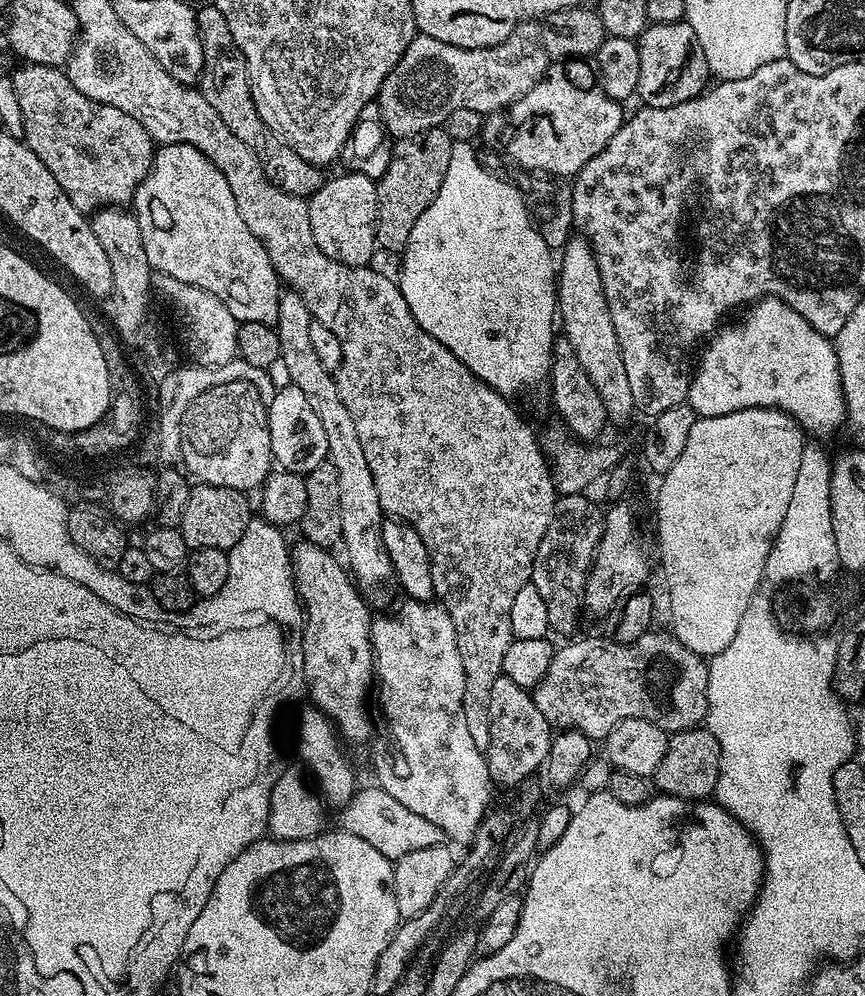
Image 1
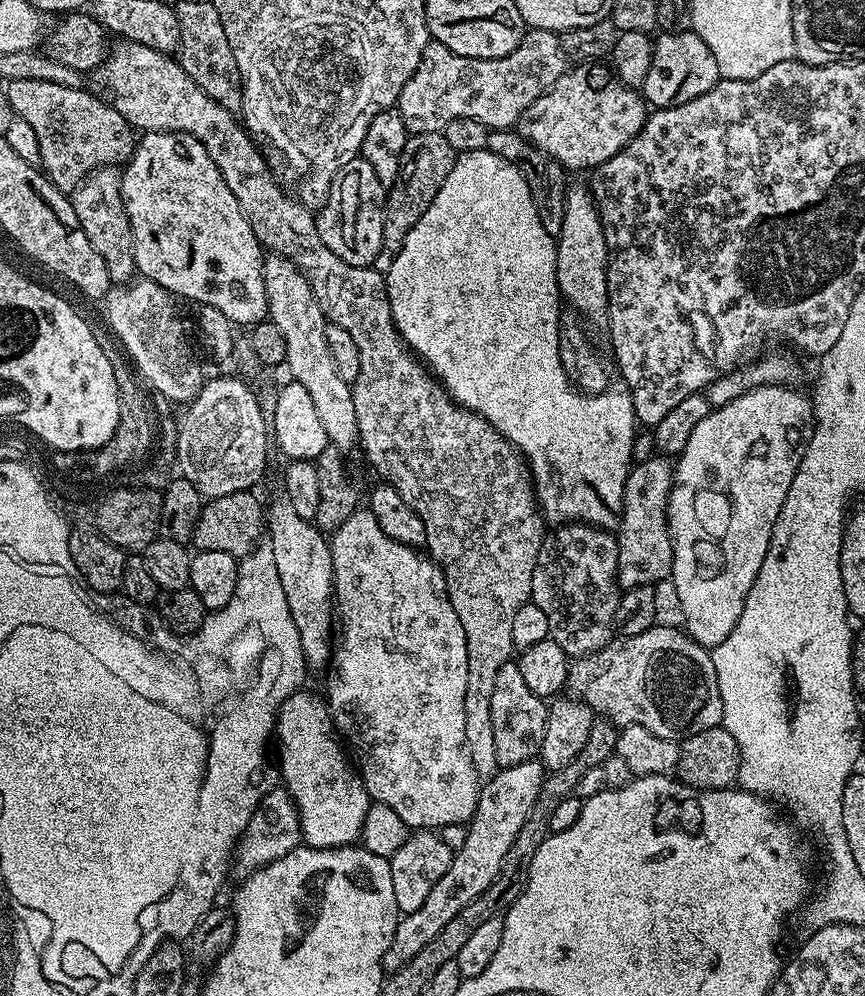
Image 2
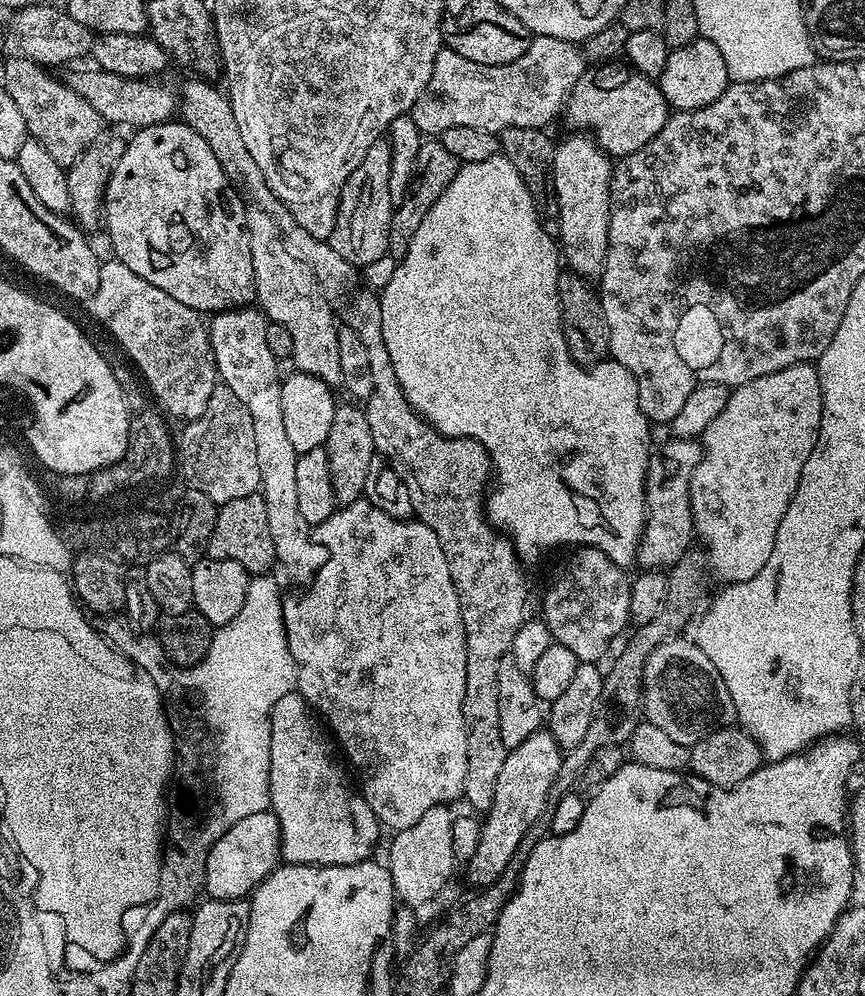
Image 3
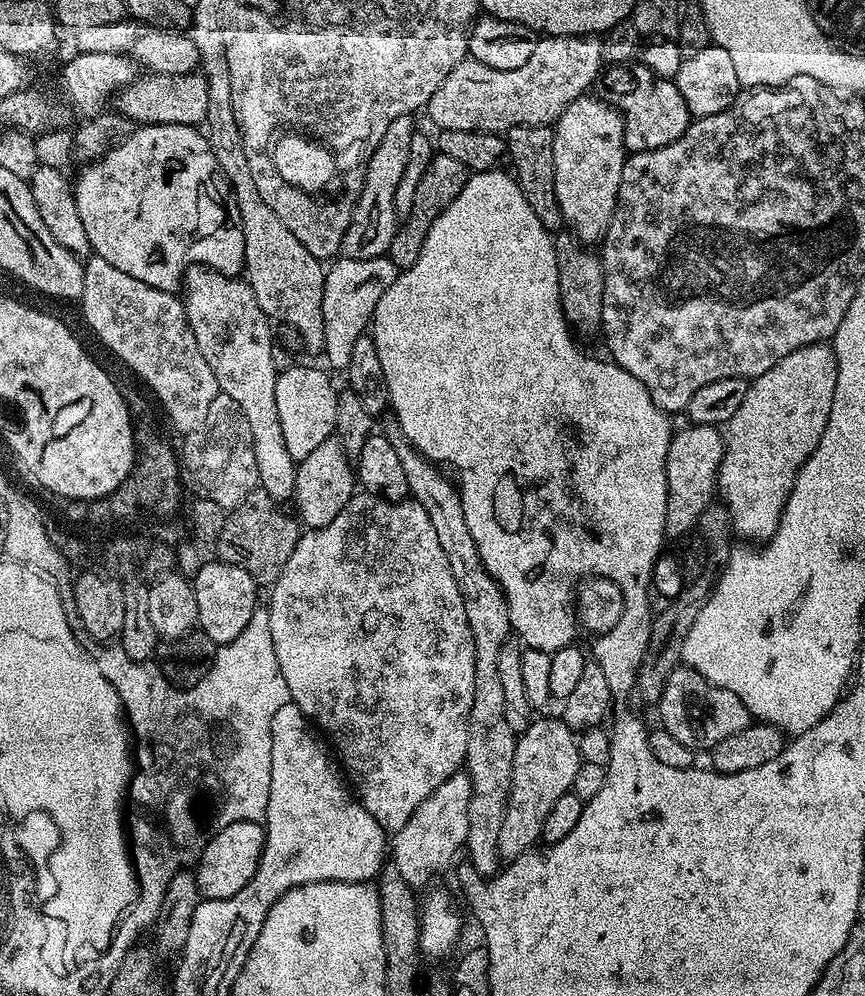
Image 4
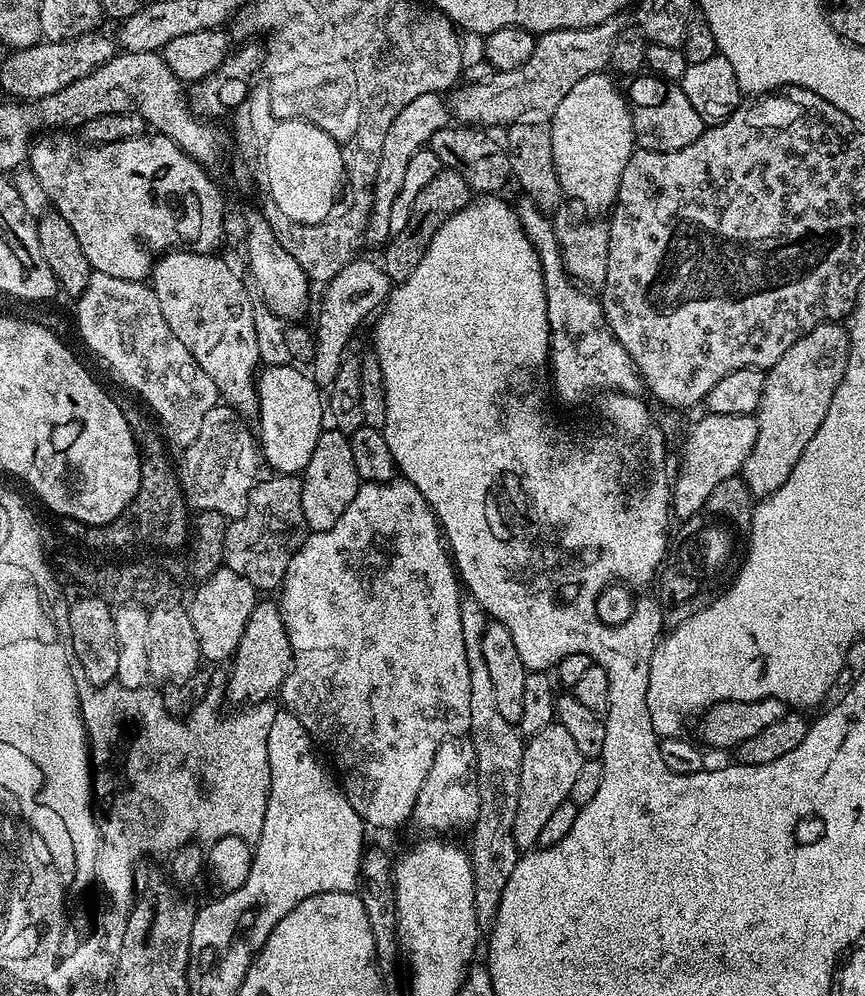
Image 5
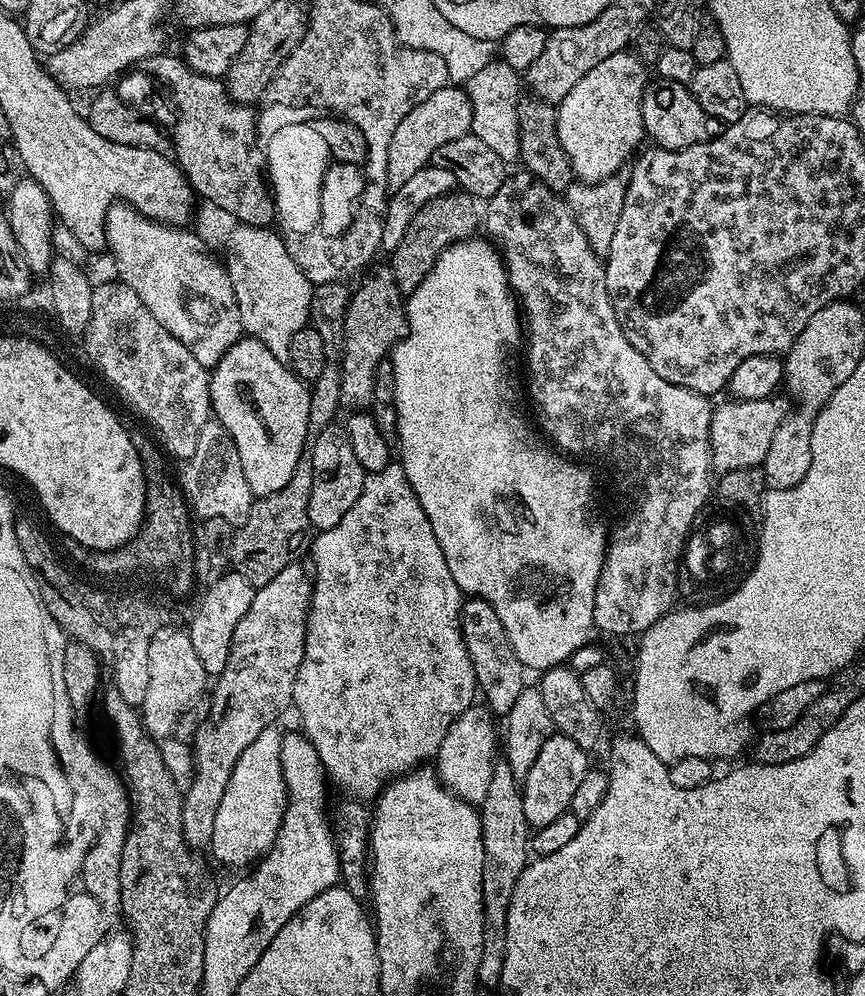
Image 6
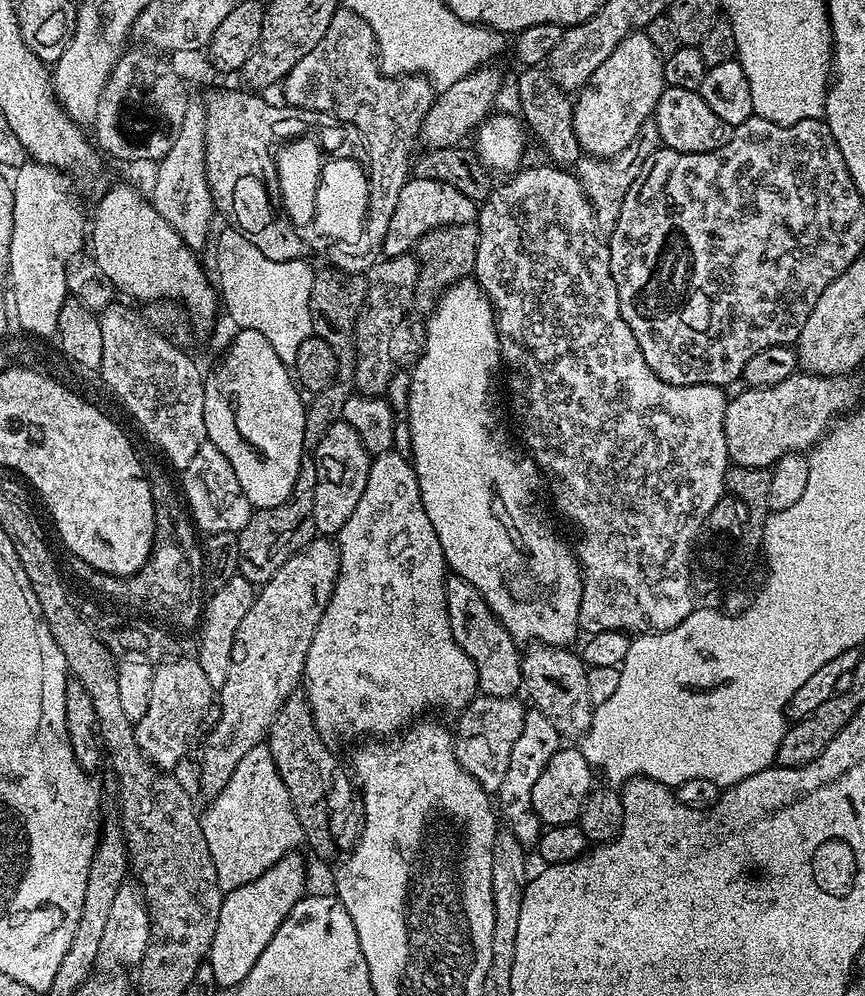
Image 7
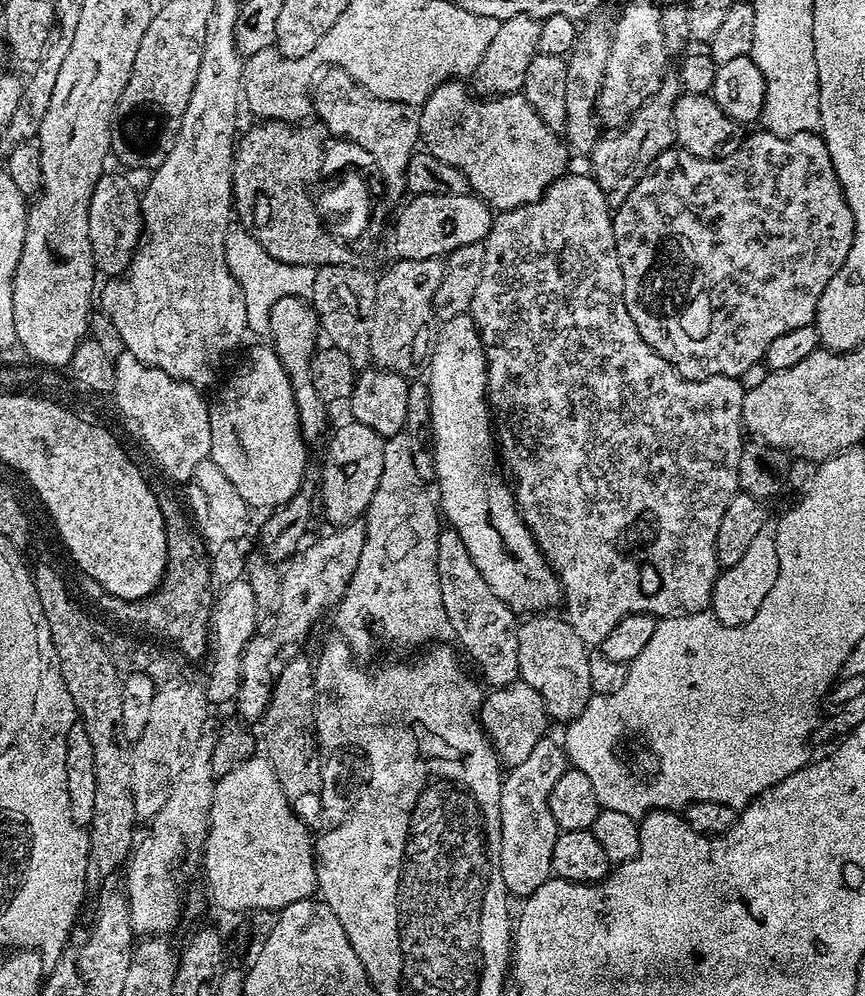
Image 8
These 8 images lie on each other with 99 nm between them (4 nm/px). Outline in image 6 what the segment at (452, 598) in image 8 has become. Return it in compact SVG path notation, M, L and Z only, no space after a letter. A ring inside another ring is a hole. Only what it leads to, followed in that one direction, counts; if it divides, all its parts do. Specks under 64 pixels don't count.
M468 598L460 606L460 629L466 642L466 654L470 654L470 662L474 666L476 687L482 700L484 696L483 703L497 717L507 716L510 710L514 710L514 701L526 686L526 669L522 662L518 662L518 654L514 654L510 638L506 638L506 626L502 626L502 618L498 618L490 602Z

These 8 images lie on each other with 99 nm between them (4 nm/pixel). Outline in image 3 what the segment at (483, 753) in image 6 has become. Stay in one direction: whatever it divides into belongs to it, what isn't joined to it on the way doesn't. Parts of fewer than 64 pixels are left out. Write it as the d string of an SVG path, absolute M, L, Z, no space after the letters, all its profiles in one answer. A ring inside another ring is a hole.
M442 804L434 806L426 810L426 814L422 814L422 818L414 822L414 826L391 837L393 840L388 848L386 867L392 875L396 898L401 905L420 910L423 904L430 903L447 886L448 879L452 876L452 868L457 867L451 830L454 819L452 810Z

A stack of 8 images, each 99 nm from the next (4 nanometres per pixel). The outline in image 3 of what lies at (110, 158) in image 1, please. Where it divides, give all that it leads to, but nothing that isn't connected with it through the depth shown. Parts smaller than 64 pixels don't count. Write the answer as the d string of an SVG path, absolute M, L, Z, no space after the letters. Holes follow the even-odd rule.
M9 55L7 59L2 87L21 111L27 135L42 142L42 146L50 150L54 162L65 166L74 163L84 153L86 146L90 146L105 131L106 122L98 110L94 110L86 98L74 94L74 90L70 90L63 79L56 77L55 80L45 65L36 64L24 56Z

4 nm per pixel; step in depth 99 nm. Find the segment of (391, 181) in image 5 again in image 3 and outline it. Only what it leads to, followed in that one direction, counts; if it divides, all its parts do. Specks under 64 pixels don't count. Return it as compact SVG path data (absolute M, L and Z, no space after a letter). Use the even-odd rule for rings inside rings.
M381 138L366 150L366 158L358 162L358 166L349 174L343 190L340 205L337 208L334 230L330 243L346 262L353 266L365 266L378 258L388 255L390 242L390 218L393 203L390 198L390 158L392 151L387 139Z

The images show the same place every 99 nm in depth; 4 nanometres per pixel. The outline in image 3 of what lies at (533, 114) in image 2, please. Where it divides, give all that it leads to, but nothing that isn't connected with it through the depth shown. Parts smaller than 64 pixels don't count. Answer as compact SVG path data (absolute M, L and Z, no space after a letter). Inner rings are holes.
M609 62L585 67L582 78L574 82L574 90L568 95L568 102L564 106L563 119L568 119L569 129L583 130L591 135L599 144L600 149L608 153L609 157L619 158L634 154L634 150L642 150L662 126L666 126L670 109L666 98L662 94L659 83L651 76L644 76L635 68L624 62Z

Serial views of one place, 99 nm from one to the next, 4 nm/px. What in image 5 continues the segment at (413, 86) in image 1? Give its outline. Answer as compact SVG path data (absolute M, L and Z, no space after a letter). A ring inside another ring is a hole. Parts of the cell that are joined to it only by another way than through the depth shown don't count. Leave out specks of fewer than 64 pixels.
M613 18L589 28L563 28L543 33L536 41L534 54L522 66L518 66L518 70L493 71L492 76L478 81L477 84L461 83L450 96L451 115L455 119L457 116L460 119L457 121L464 126L492 126L488 124L507 126L518 120L525 120L531 124L551 121L554 110L558 110L562 98L566 98L566 94L570 94L570 89L575 84L582 82L582 78L586 78L590 74L605 71L611 65L614 42L618 38L621 27L621 21Z

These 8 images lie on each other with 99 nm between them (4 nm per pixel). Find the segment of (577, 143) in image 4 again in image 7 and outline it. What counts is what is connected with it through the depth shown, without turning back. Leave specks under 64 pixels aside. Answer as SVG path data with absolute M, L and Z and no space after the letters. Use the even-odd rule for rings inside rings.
M632 31L629 36L622 38L622 42L618 42L614 54L610 54L610 58L606 58L606 62L602 62L602 66L598 66L594 74L590 74L587 84L579 89L575 97L572 106L572 129L581 149L589 156L613 156L618 154L618 150L626 150L640 127L655 113L656 103L665 87L664 61L660 53L654 50L654 42L650 42L647 31Z

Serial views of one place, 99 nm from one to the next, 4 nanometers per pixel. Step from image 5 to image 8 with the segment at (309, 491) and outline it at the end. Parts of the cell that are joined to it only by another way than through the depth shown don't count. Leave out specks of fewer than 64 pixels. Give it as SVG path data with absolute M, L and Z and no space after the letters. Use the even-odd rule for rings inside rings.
M349 419L347 423L327 437L324 464L319 465L318 504L324 507L324 516L332 526L363 517L370 506L370 498L374 498L374 490L378 490L378 478L382 478L385 437L357 420Z

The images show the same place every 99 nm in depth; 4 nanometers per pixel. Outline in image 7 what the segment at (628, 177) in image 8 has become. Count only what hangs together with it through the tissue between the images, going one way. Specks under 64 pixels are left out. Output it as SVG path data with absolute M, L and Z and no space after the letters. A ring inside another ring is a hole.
M650 118L638 130L638 134L626 146L626 150L618 150L613 156L581 155L574 166L574 174L594 210L596 226L601 233L611 234L618 222L618 214L622 214L622 202L626 202L626 190L634 186L638 174L642 174L642 166L646 158L650 158L660 144L660 135L655 119Z

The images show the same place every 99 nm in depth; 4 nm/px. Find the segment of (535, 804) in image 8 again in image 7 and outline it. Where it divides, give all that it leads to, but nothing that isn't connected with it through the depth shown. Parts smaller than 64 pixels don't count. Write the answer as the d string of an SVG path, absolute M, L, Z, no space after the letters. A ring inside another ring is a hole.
M528 710L524 713L522 722L522 734L518 734L518 742L514 744L514 751L510 754L510 770L506 770L506 778L502 782L498 793L498 800L504 803L502 808L502 820L506 823L507 831L518 838L518 842L525 846L532 846L537 843L542 833L542 825L538 814L534 812L532 805L532 791L534 782L542 775L542 770L546 770L546 762L554 758L554 754L562 747L562 737L558 730L554 730L550 718L546 714L535 710Z

